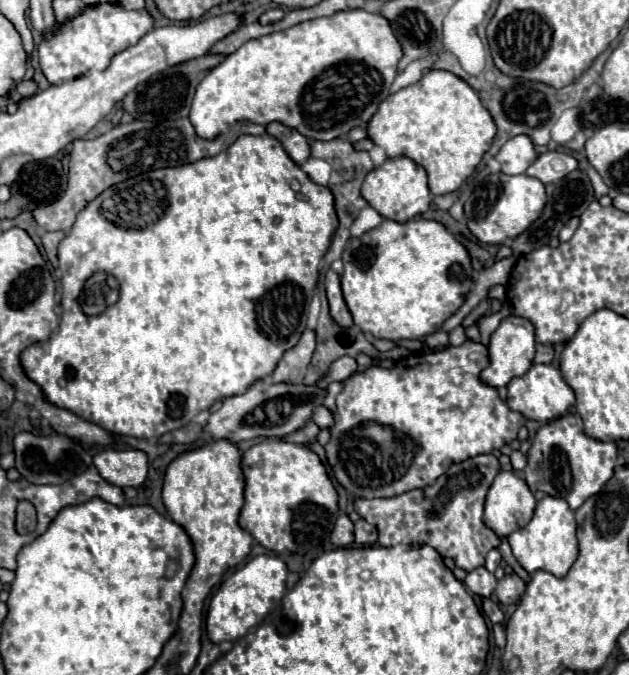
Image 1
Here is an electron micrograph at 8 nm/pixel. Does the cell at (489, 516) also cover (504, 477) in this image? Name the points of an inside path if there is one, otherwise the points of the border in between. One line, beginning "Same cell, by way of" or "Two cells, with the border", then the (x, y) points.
Same cell, by way of (500, 508), (499, 491)

